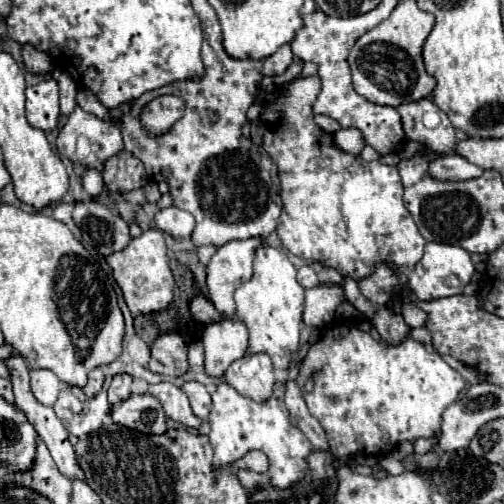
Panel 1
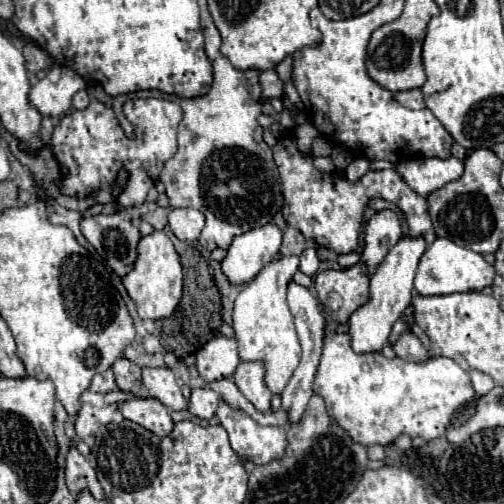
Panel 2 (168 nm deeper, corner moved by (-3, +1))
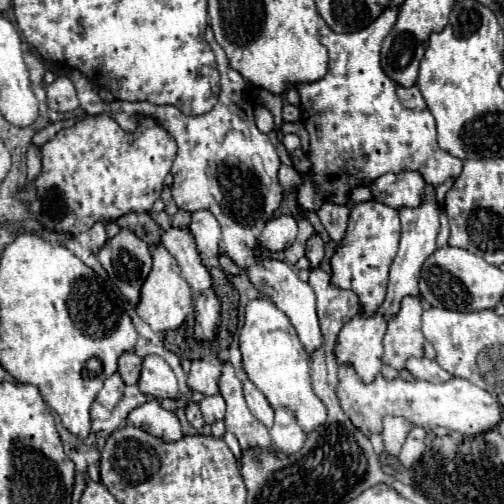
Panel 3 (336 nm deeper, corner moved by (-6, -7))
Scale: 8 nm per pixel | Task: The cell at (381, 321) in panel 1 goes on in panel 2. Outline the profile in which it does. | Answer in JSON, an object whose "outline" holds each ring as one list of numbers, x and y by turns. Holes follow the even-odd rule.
{"outline":[[403,332,397,342,393,344,393,350,399,358,405,358,409,362,421,362,425,358,429,358,429,352,423,348,423,344,419,342,419,338,413,332]]}

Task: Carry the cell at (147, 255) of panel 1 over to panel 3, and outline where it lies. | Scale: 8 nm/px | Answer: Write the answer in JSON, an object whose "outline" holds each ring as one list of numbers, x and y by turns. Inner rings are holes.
{"outline":[[154,246,152,248,152,272,148,274,142,292,140,292,140,302,136,306,138,316,150,324,154,332,164,332,164,330,176,330,186,316,192,310,192,294,186,284,186,280,180,276,180,268,174,260,174,256,164,248,164,246]]}

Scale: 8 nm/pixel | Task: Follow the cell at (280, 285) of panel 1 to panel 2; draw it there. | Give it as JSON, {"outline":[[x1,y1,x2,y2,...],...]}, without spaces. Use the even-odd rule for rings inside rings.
{"outline":[[283,256,279,260,271,260,237,296,233,310,233,328,235,338,239,342,239,358,241,360,261,360,265,364,267,376,265,384,273,394,283,392,291,374,295,372,301,360,301,346,297,340,293,314,287,304,287,288,293,282,295,272,299,270,297,256]]}

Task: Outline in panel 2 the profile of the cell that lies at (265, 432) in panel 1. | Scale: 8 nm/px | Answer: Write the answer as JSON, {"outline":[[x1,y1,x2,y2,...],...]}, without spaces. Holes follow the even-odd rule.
{"outline":[[219,402,217,414,219,424,227,430,231,448,245,462,269,464,281,460,287,448,287,434,279,426,259,426,247,412,231,408,227,402]]}

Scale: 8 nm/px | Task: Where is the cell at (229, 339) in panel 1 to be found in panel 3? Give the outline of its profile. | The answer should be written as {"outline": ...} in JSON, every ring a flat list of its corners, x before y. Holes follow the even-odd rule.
{"outline":[[204,358,192,360,192,368,188,372,188,386,192,392,202,392,204,396,218,394,218,378,222,370,220,358]]}

